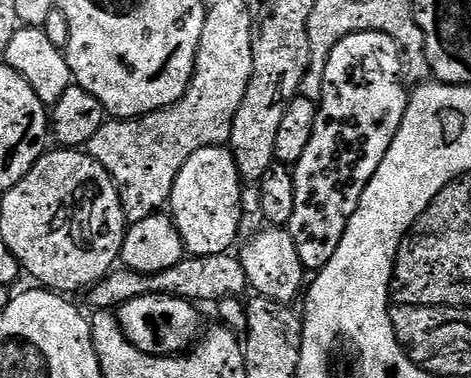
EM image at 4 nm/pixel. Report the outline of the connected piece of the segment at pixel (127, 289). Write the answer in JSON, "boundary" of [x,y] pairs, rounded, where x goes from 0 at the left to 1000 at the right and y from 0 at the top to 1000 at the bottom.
{"boundary":[[[473,667],[452,677],[403,677],[393,675],[389,688],[378,693],[378,704],[361,704],[361,714],[344,714],[335,725],[301,725],[287,720],[261,704],[248,704],[229,720],[212,743],[185,765],[183,786],[204,820],[253,820],[261,804],[276,799],[285,788],[301,788],[316,778],[344,778],[346,783],[382,783],[391,794],[427,799],[425,794],[452,794],[465,799],[471,794],[490,794],[495,788],[516,786],[516,772],[529,770],[522,714],[514,714],[514,693],[493,672]]]}

